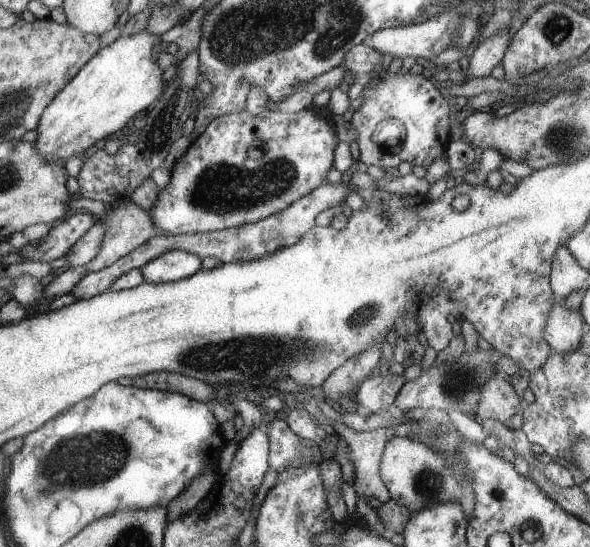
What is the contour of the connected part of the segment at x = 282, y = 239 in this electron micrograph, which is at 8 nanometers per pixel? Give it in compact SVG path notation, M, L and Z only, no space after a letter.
M342 181L339 184L322 184L316 188L310 195L305 195L296 203L293 203L286 211L278 212L271 215L265 220L256 223L247 223L240 227L225 229L224 231L211 231L210 233L193 233L188 235L155 235L150 238L148 243L142 247L130 252L127 256L120 258L114 262L109 268L87 274L76 284L71 291L78 299L90 299L94 296L104 293L118 281L123 275L134 269L146 267L152 260L157 259L161 255L165 255L167 251L184 250L185 252L196 253L198 257L214 257L223 264L234 263L239 261L255 260L265 255L277 252L280 248L287 248L298 243L303 239L306 232L311 231L315 226L315 219L322 210L336 207L347 198L347 185Z

